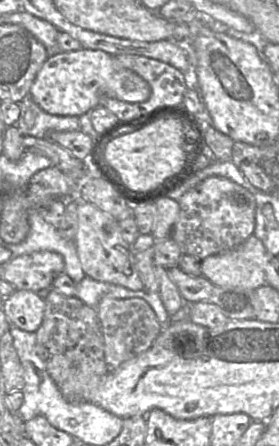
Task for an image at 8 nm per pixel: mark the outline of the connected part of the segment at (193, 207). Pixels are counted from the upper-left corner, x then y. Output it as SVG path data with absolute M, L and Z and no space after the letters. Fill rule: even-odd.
M211 176L182 195L170 237L179 245L183 255L203 260L231 250L253 235L255 209L256 202L252 193L229 179Z

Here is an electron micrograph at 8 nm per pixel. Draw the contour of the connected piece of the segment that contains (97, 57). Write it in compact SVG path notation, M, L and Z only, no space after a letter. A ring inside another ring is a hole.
M86 48L49 56L29 92L29 97L45 112L77 117L99 106L103 97L138 103L148 100L150 95L150 85L134 71L122 67L113 55Z

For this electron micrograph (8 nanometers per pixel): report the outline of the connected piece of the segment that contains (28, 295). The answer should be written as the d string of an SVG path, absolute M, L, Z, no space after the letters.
M15 290L4 298L1 309L12 327L35 332L43 320L45 300L36 292Z

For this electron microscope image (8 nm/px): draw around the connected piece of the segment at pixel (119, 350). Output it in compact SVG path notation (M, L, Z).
M103 297L96 308L105 343L102 359L109 371L148 350L164 328L150 304L141 298Z

